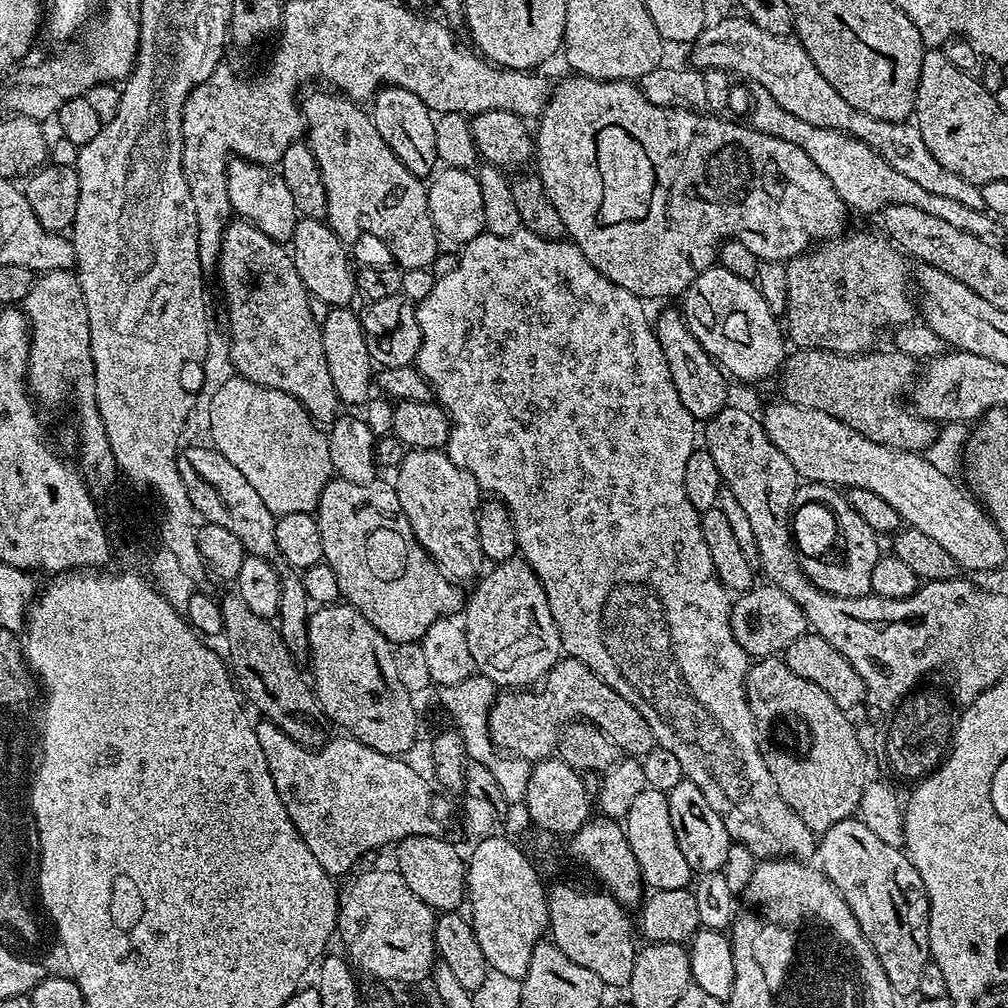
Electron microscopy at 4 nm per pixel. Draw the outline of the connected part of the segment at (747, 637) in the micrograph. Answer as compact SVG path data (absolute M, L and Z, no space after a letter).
M770 583L755 585L741 593L734 601L731 610L731 629L735 641L752 658L772 658L781 655L795 638L804 635L808 620L802 614L801 607L782 590Z

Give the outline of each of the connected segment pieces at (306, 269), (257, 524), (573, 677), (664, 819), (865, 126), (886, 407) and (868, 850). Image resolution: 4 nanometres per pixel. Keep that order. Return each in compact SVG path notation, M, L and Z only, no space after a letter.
M300 218L290 241L290 255L298 270L298 278L306 286L309 297L321 299L334 308L351 305L352 295L356 296L357 277L348 265L348 252L345 241L332 233L324 220Z
M184 446L179 449L176 460L190 502L207 523L230 530L230 534L235 534L238 542L242 542L247 555L266 558L273 562L280 560L280 551L276 545L277 517L273 516L270 510L266 510L266 502L262 502L258 490L254 490L254 486L246 482L246 477L232 463L226 462L222 453L211 446Z
M561 658L561 660L559 660L558 663L548 671L547 676L544 677L542 687L544 687L544 689L542 689L541 692L532 692L536 690L505 691L503 694L497 695L491 708L488 709L488 733L490 734L493 744L496 745L497 749L499 749L501 753L519 756L521 760L529 762L535 762L537 760L551 757L558 744L558 726L563 726L573 722L587 722L595 726L598 730L602 730L602 734L606 734L606 738L612 741L612 743L620 749L621 753L627 754L632 758L645 756L651 748L657 747L656 739L654 738L654 730L650 730L650 722L646 722L646 718L642 718L642 714L638 714L638 710L630 702L626 702L626 698L622 698L622 694L618 694L618 690L614 690L610 686L606 686L606 682L602 682L602 678L598 678L598 674L594 674L594 670L590 670L582 662L578 662L571 658Z
M650 787L644 788L642 794L634 798L622 823L626 838L630 842L630 850L634 850L634 858L638 858L640 873L649 889L678 890L693 883L694 873L690 862L686 862L686 857L682 855L678 838L674 838L674 825L670 823L668 793Z
M808 68L808 123L847 132L856 139L862 140L882 156L894 170L918 183L931 197L938 196L950 202L961 202L971 209L981 209L980 186L966 182L965 179L942 166L927 149L926 142L922 141L921 132L917 130L915 123L884 121L856 110L830 86L818 68Z
M821 348L789 351L778 373L780 392L784 395L781 397L794 406L822 410L822 414L830 414L830 418L846 422L850 430L858 430L858 434L870 438L870 442L923 453L936 440L937 425L922 419L906 406L905 401L904 404L900 401L904 387L906 392L917 375L917 361L899 350L876 351L859 354L831 352Z
M849 818L830 826L818 840L818 867L825 878L836 887L838 894L850 906L866 942L878 954L878 962L882 962L882 970L886 970L886 978L890 978L890 986L897 994L916 992L918 977L922 975L922 966L930 963L928 954L928 891L918 874L918 870L908 861L908 853L904 848L895 848L882 842L870 826L866 826L858 818Z

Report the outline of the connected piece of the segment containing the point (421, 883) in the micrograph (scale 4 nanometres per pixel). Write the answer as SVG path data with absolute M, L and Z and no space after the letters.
M411 836L399 841L395 845L396 863L395 867L400 872L402 878L406 880L406 885L426 904L435 909L437 913L454 912L463 905L466 900L466 864L456 853L456 848L452 844L447 844L447 839L439 836Z

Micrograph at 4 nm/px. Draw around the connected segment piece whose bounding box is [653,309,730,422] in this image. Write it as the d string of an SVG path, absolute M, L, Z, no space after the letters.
M664 310L657 320L655 317L653 331L662 346L662 354L666 354L666 366L670 366L670 378L674 378L674 390L678 390L678 398L682 398L682 406L690 410L697 422L707 422L714 414L729 407L729 377L723 368L716 363L708 351L701 346L693 332L688 329L681 311Z

